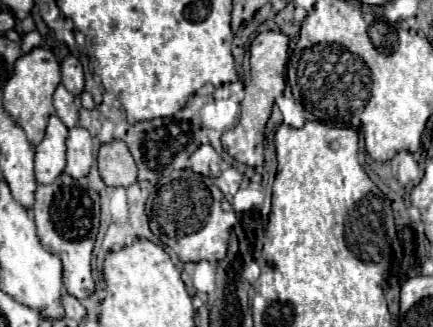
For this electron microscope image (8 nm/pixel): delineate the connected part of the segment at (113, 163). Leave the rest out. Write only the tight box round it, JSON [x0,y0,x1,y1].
[98,140,136,186]

